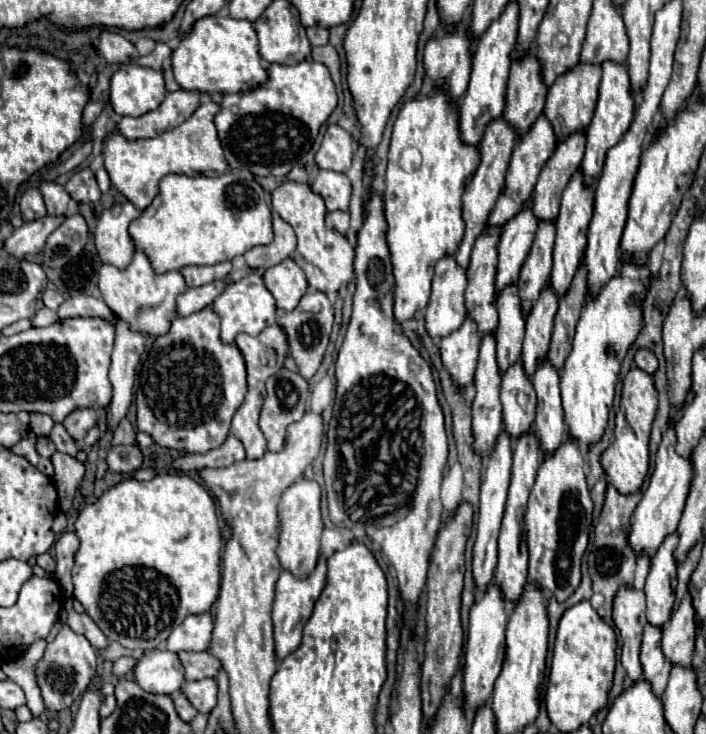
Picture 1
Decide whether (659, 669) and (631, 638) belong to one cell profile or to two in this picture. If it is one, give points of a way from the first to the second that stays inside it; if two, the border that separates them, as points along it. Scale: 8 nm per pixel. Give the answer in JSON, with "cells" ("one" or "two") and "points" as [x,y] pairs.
{"cells":"two","points":[[643,677],[642,663],[640,662],[640,652],[641,643],[643,640],[643,629],[645,629],[645,625],[647,623]]}

